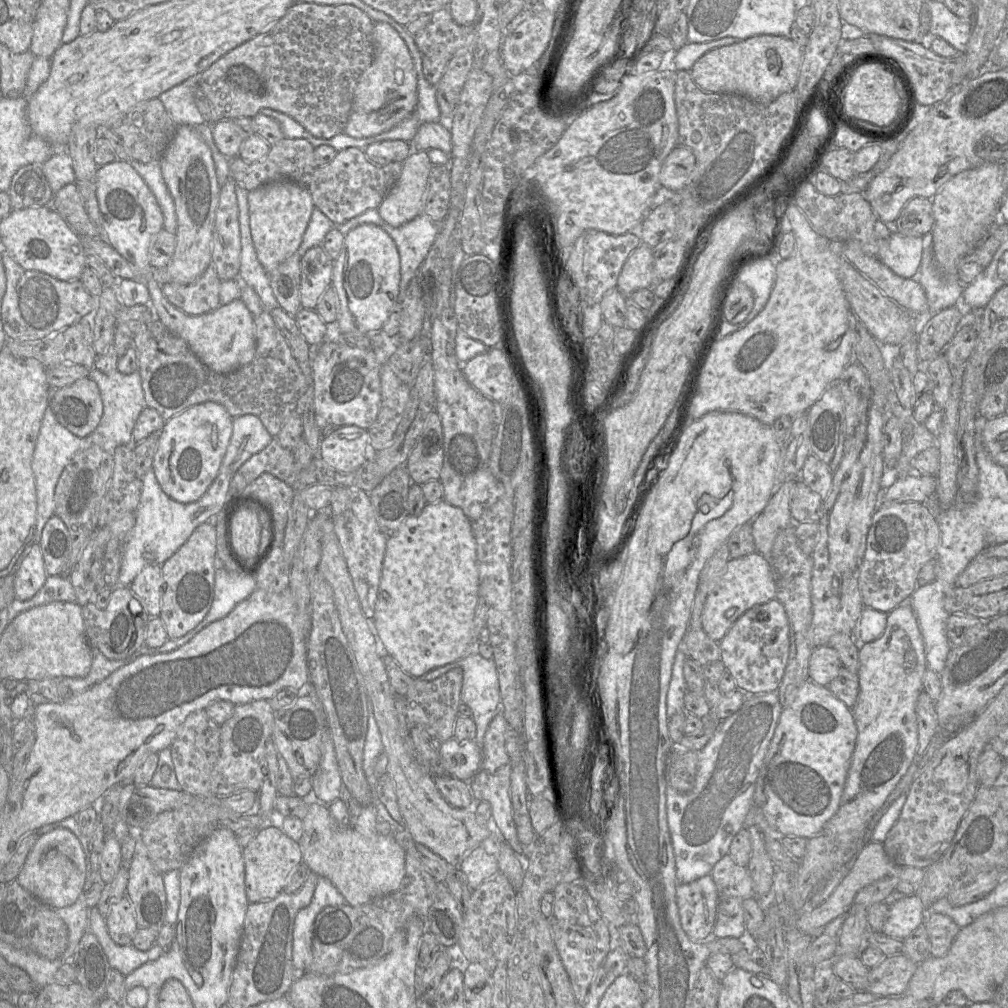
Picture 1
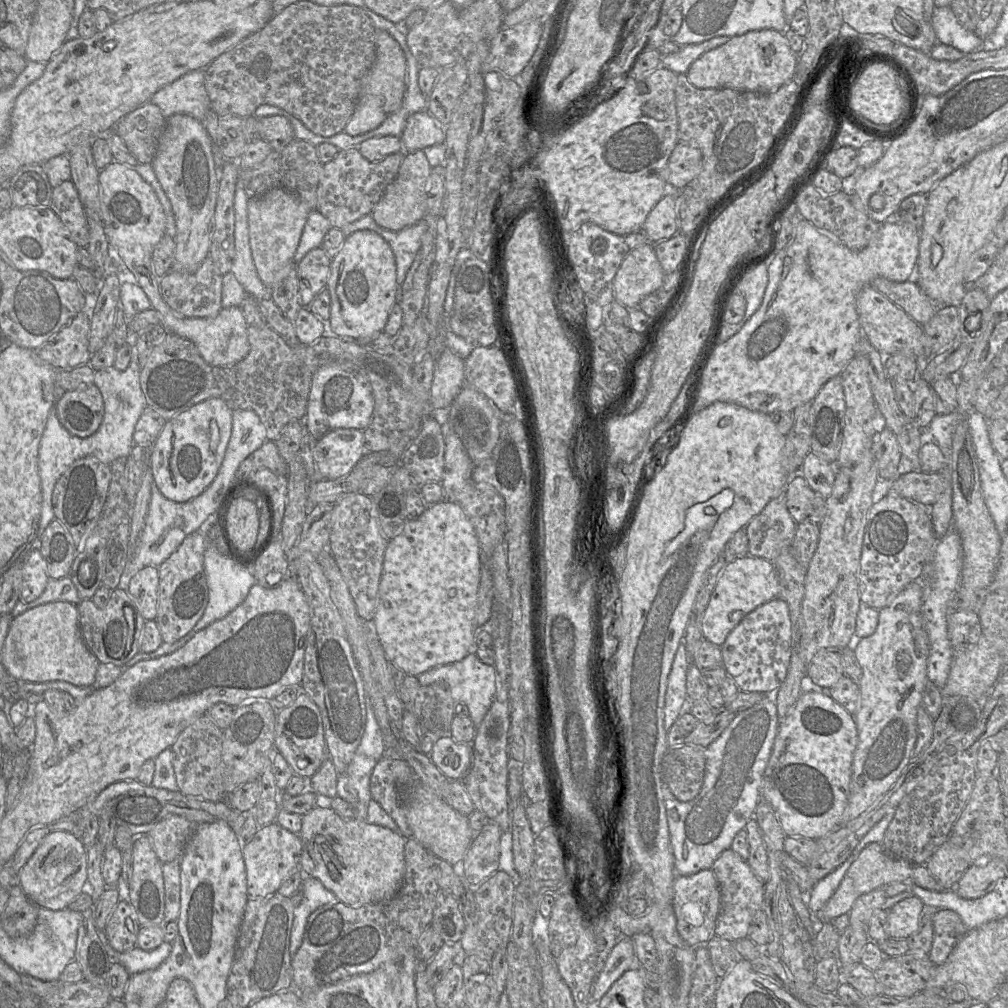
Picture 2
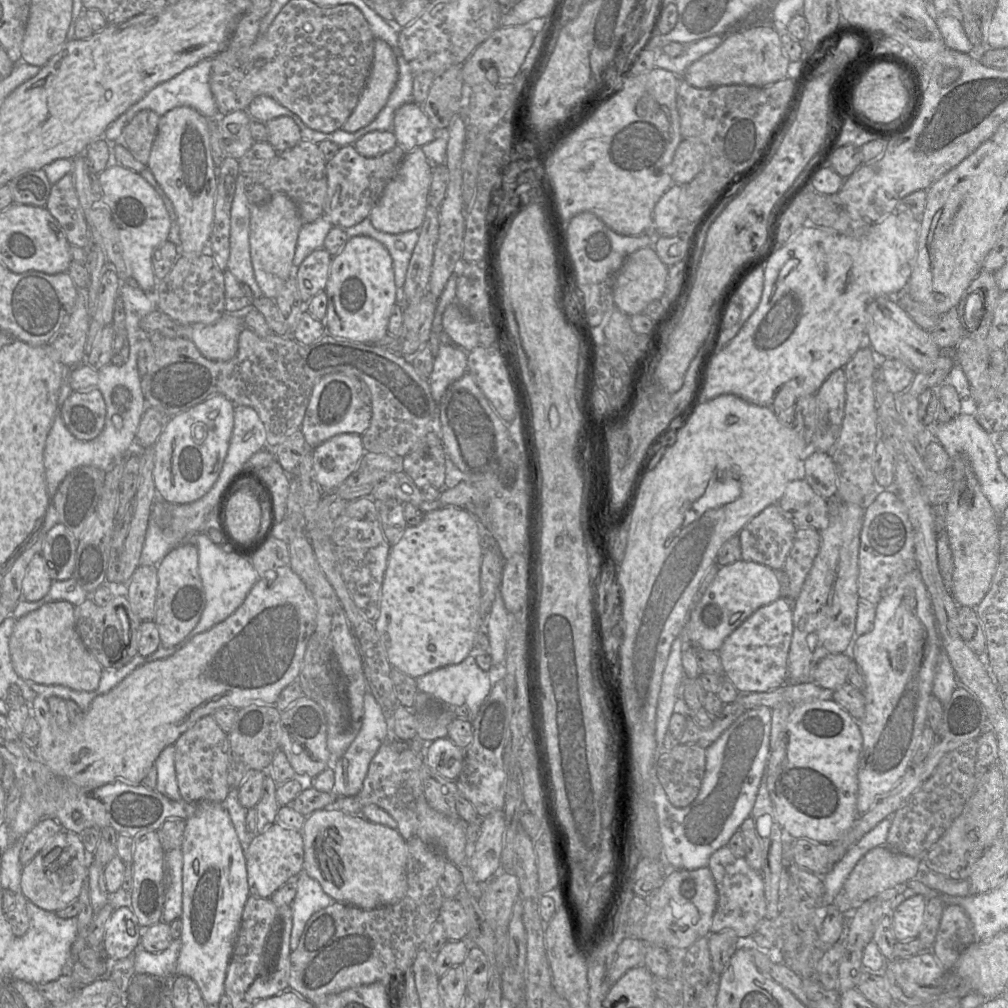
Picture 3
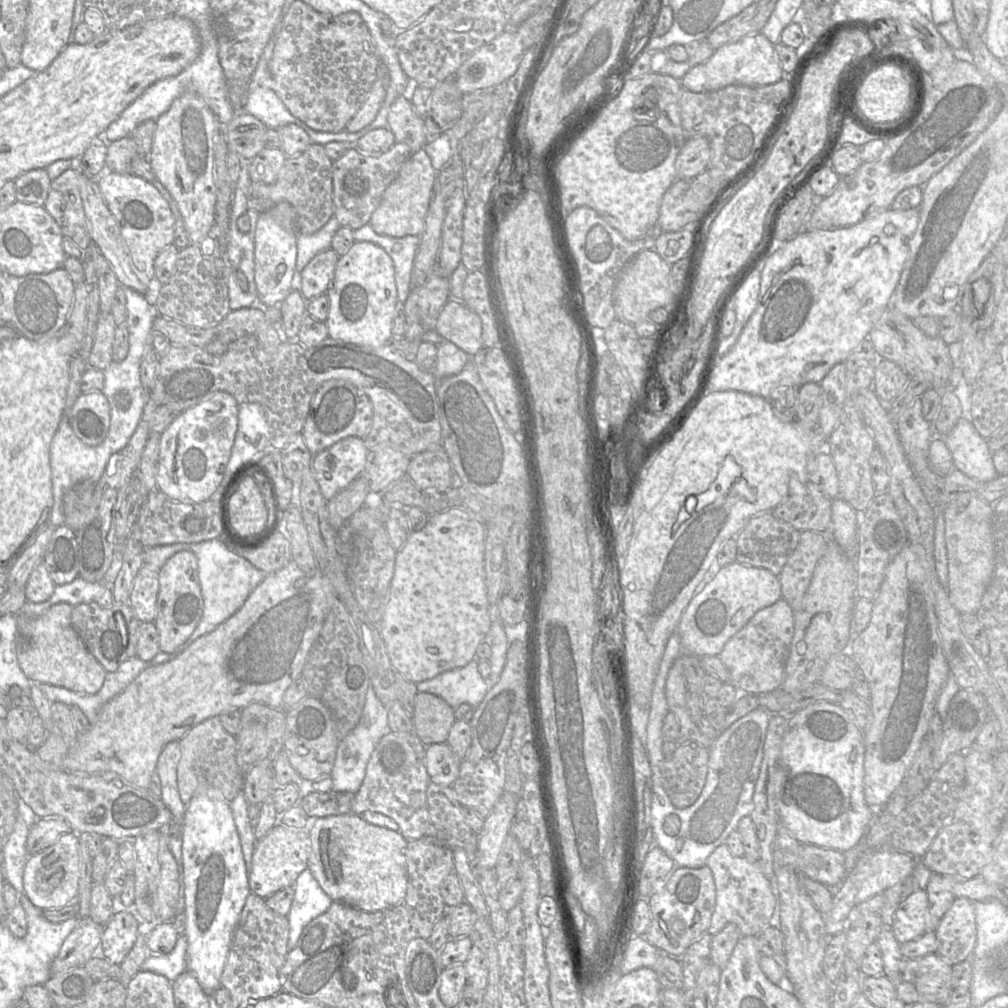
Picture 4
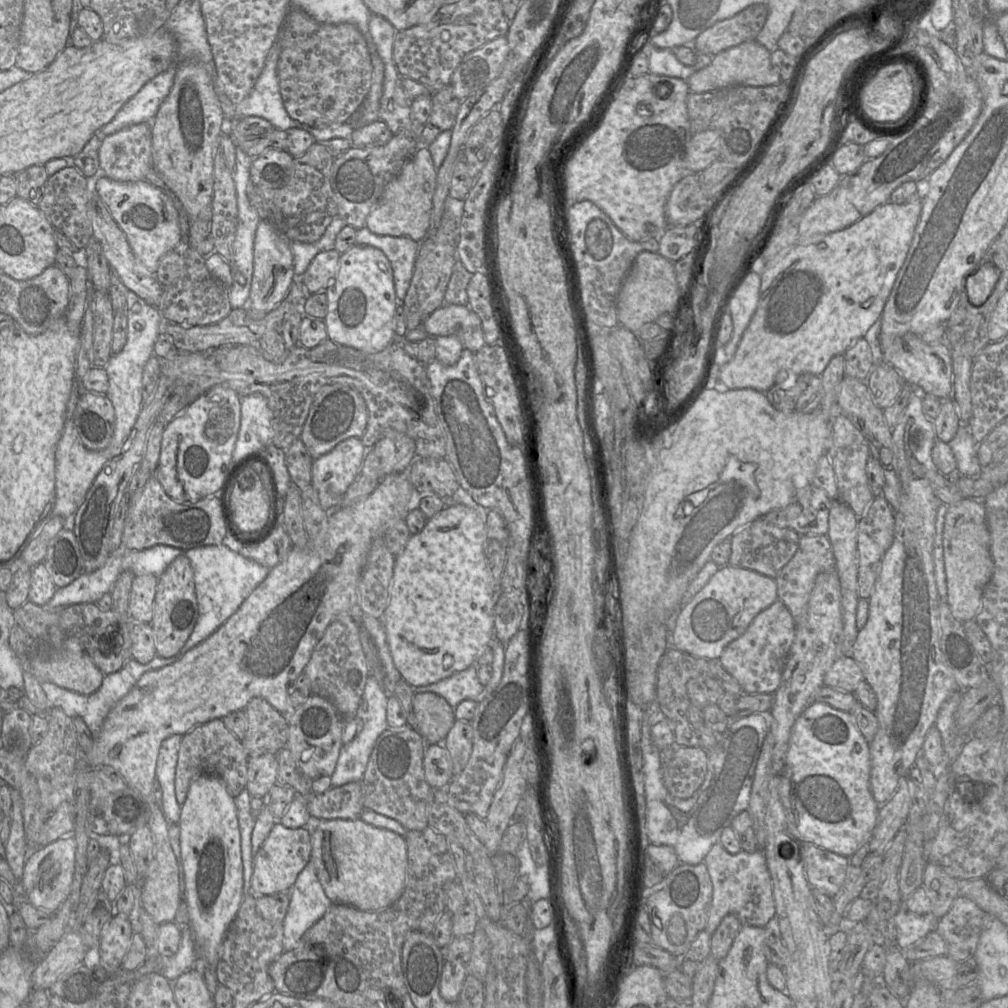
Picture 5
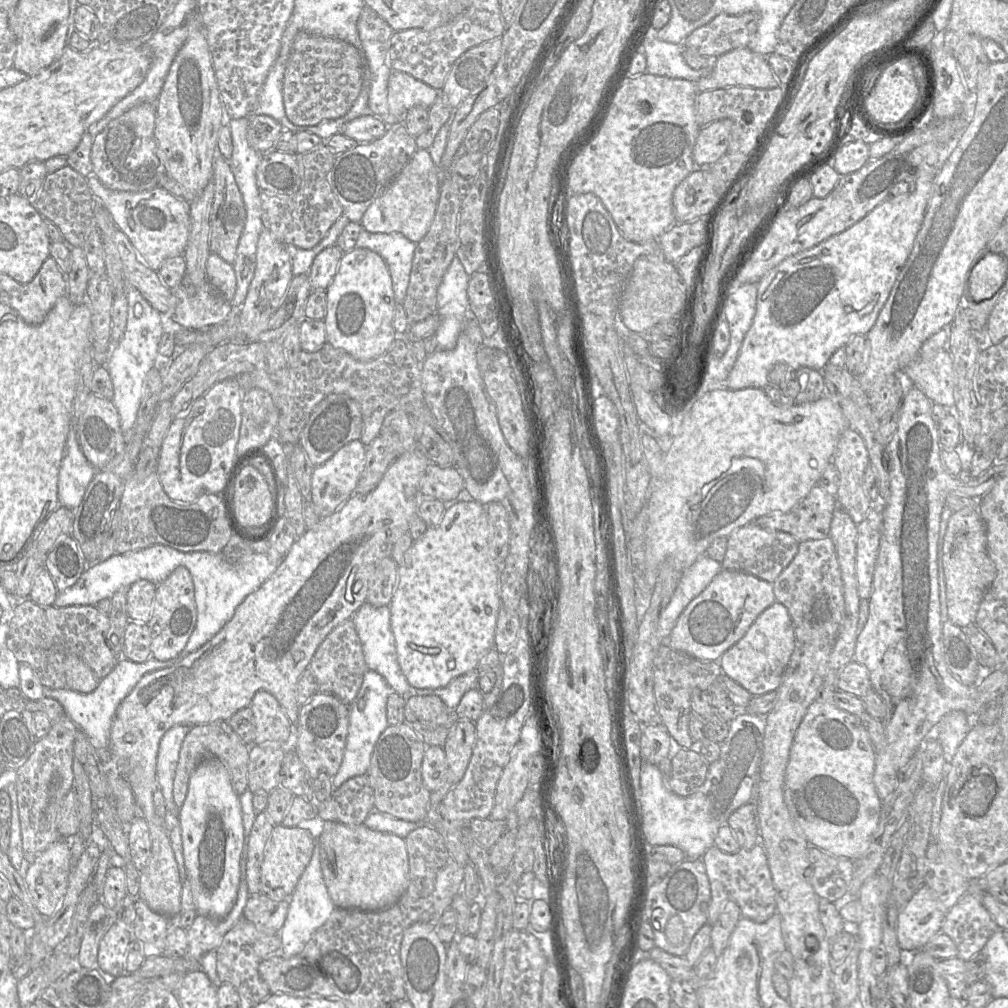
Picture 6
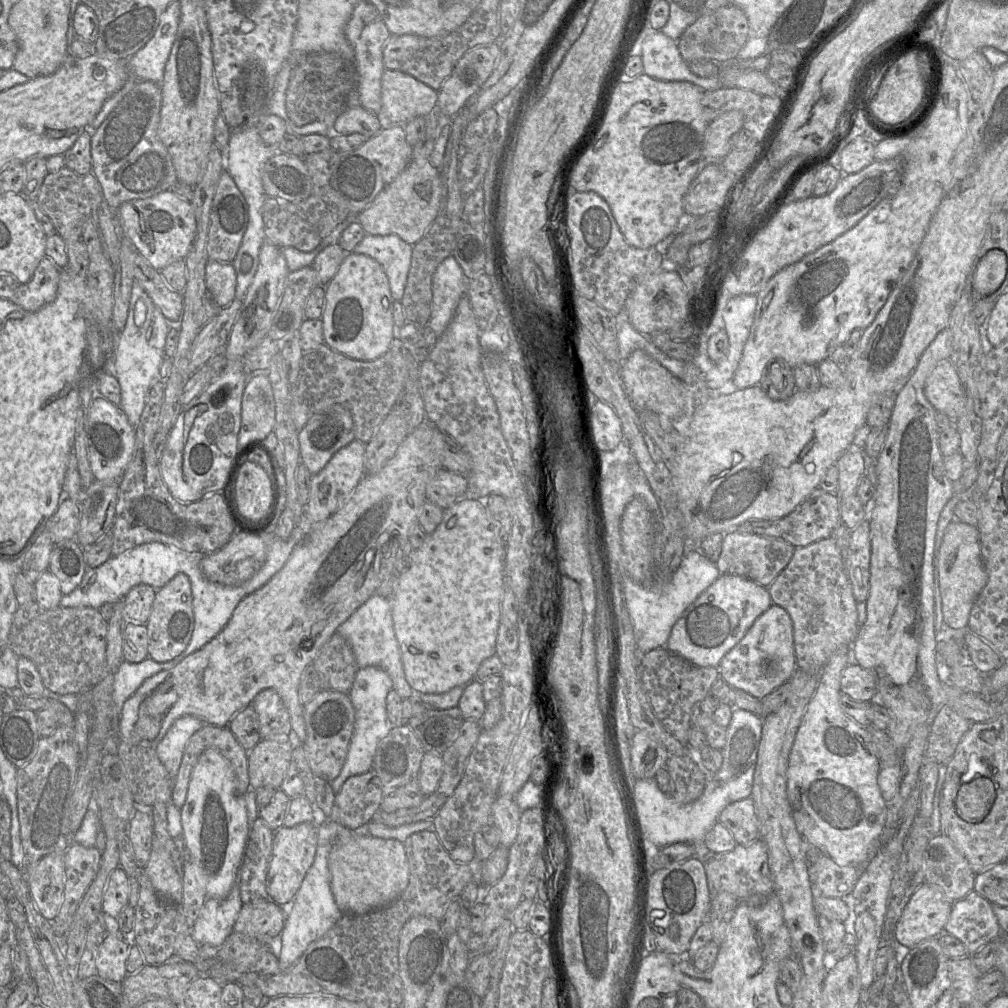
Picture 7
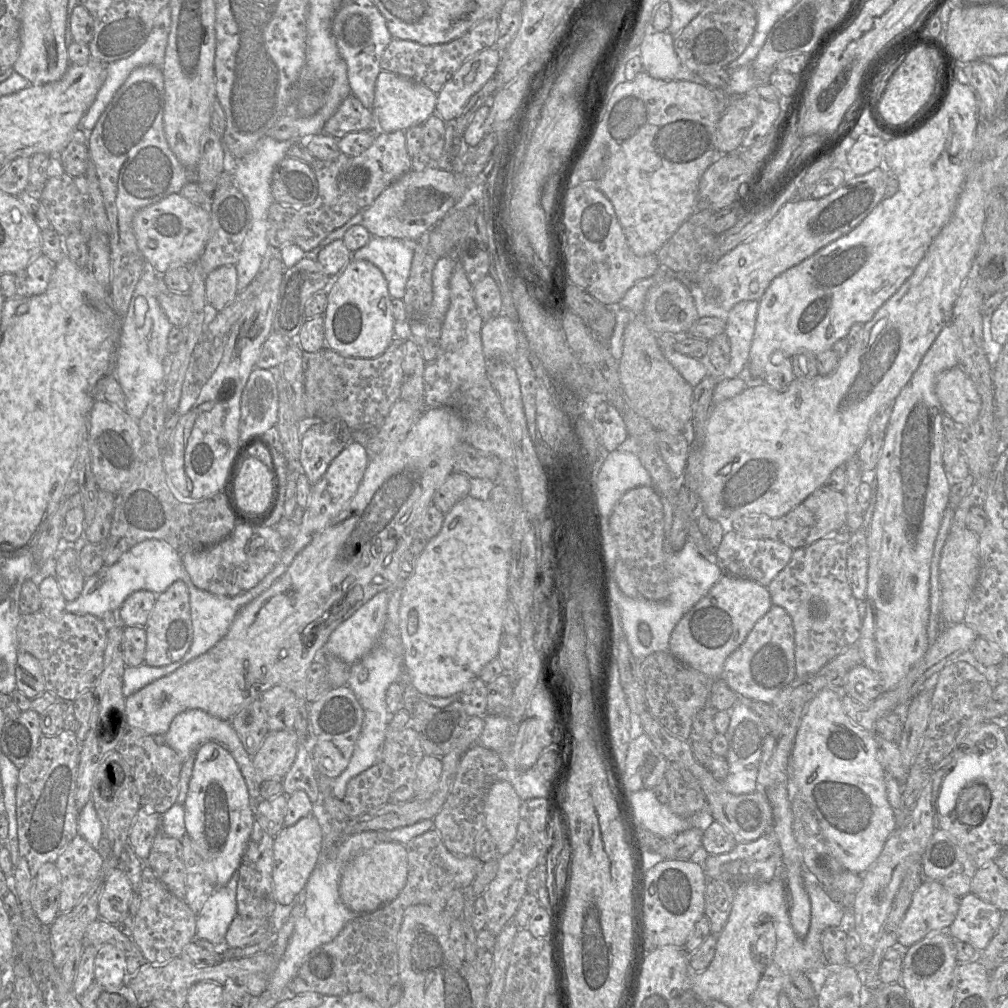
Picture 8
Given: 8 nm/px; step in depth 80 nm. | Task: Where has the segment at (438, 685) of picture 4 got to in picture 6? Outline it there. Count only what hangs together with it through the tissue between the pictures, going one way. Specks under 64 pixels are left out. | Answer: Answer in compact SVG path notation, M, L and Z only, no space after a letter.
M475 669L454 678L447 686L436 689L417 689L412 687L408 696L435 695L441 698L450 711L455 711L463 695L478 688L480 674Z

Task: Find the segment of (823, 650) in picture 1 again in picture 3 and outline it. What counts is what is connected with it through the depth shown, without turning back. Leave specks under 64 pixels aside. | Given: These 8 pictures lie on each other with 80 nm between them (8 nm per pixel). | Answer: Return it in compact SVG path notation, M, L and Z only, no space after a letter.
M844 653L829 654L814 667L809 681L835 691L848 682L850 664L851 658Z

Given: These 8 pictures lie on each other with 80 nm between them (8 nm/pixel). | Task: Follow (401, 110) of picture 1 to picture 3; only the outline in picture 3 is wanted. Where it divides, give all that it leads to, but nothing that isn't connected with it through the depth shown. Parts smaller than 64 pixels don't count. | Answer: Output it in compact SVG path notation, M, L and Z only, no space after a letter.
M376 39L371 73L354 111L342 127L344 131L354 133L376 118L394 89L398 74L392 48L384 40Z

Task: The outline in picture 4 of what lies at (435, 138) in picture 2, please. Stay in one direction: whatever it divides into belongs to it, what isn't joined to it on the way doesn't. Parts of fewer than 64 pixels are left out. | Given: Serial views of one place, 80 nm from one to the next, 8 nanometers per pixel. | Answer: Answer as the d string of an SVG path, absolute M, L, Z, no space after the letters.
M403 95L391 104L387 122L396 142L406 144L413 152L423 148L428 141L423 117L415 112L410 100Z

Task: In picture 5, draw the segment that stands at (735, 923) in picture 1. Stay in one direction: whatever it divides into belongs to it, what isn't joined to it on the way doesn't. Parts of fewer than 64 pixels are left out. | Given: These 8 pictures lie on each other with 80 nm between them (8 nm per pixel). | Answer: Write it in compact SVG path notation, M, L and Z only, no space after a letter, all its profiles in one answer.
M716 843L703 863L707 866L713 885L713 898L705 929L708 934L712 935L722 919L730 913L738 917L742 926L769 927L776 916L776 906L772 879L762 850L757 849L751 853L742 850L733 855L722 844Z

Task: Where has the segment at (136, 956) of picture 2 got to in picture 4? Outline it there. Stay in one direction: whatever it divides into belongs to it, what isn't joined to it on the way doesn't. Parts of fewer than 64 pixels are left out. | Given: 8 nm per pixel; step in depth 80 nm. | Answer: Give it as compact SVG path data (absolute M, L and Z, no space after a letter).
M185 934L178 937L174 949L166 955L150 954L141 966L141 971L160 974L174 982L187 970L187 938Z

